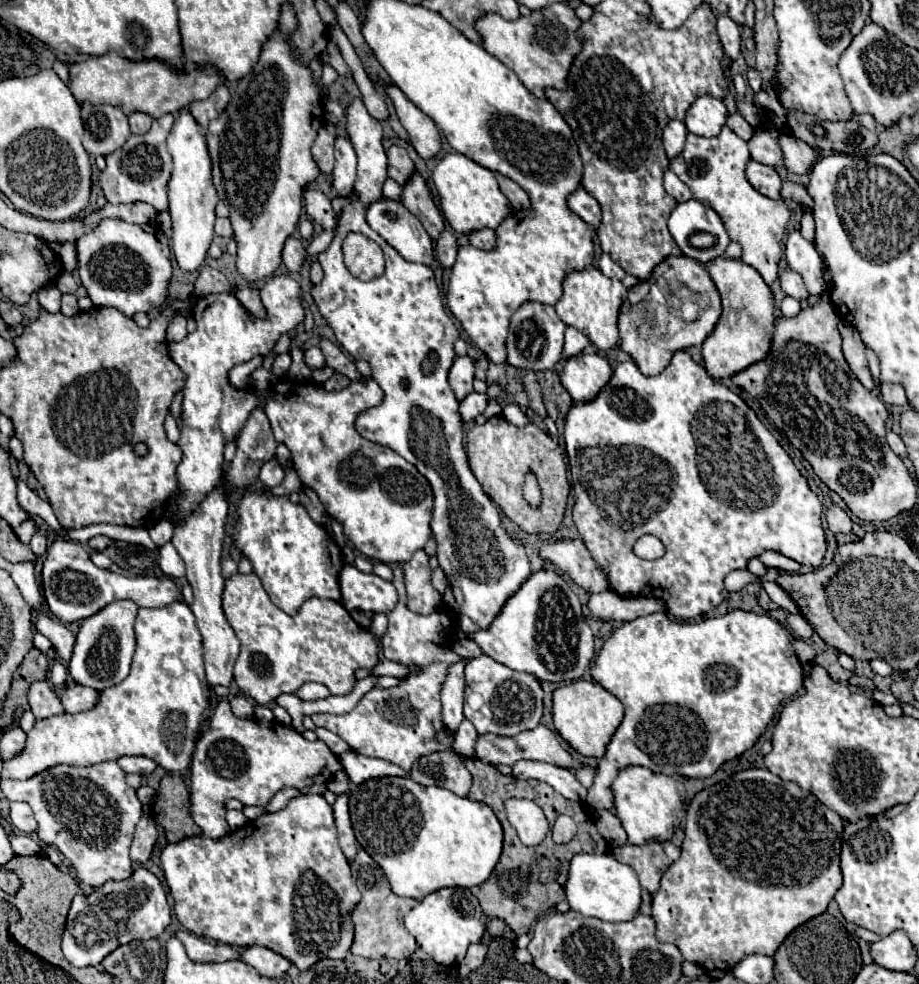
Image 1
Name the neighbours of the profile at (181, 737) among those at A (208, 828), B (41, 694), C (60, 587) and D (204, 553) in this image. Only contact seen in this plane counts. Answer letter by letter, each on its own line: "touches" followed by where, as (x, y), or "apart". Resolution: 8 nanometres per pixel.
A: touches (196, 740)
B: touches (50, 716)
C: touches (158, 607)
D: touches (202, 646)

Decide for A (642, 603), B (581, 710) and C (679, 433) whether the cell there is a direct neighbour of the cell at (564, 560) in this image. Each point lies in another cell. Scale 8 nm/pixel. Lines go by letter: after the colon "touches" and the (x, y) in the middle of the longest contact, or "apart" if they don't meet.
A: touches (600, 592)
B: apart
C: touches (596, 561)

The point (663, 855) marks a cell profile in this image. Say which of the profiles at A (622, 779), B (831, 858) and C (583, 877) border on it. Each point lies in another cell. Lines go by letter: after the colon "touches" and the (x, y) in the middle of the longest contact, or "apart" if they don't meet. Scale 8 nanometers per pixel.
A: touches (647, 842)
B: touches (666, 869)
C: touches (629, 865)

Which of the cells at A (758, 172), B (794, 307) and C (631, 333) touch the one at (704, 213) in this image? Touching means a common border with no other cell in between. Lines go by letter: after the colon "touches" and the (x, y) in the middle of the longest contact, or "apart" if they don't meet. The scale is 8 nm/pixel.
A: apart
B: apart
C: touches (694, 259)

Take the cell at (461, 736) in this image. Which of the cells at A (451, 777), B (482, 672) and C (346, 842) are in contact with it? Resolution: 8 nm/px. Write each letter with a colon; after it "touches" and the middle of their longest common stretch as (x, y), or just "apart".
A: touches (457, 754)
B: touches (472, 725)
C: apart

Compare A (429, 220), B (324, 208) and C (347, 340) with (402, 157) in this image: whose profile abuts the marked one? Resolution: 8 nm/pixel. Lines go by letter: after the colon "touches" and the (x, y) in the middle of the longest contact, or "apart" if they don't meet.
A: touches (409, 176)
B: apart
C: touches (387, 163)

